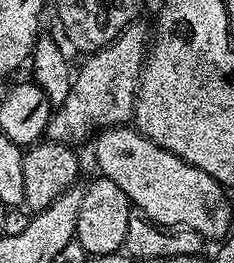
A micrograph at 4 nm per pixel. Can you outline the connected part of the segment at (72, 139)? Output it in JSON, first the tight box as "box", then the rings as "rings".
{"box":[47,19,150,147],"rings":[[[140,19],[130,22],[110,44],[83,58],[84,66],[77,68],[72,78],[70,95],[66,95],[61,105],[55,106],[52,116],[48,118],[47,140],[76,147],[79,146],[79,141],[87,142],[94,131],[124,127],[133,120],[136,90],[140,87],[140,74],[144,72],[144,62],[150,44],[149,26],[144,26],[142,22]]]}

